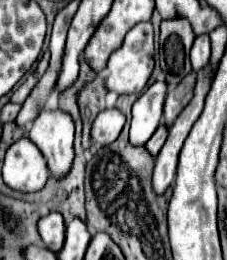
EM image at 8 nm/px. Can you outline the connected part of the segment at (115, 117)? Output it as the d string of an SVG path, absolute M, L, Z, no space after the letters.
M105 109L95 117L95 123L91 127L91 141L101 147L107 147L119 137L123 125L125 115L119 109Z

